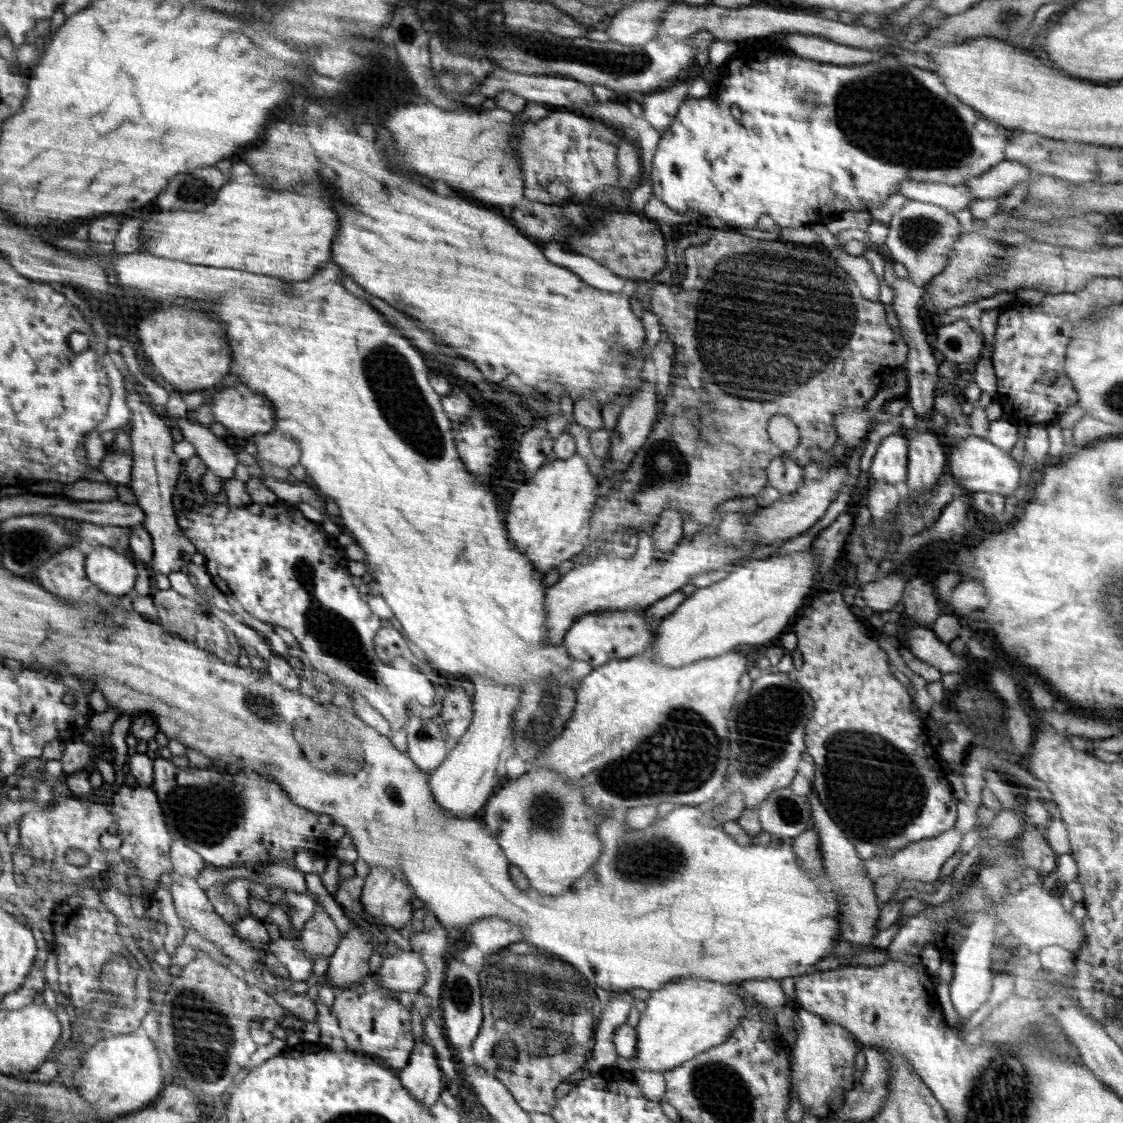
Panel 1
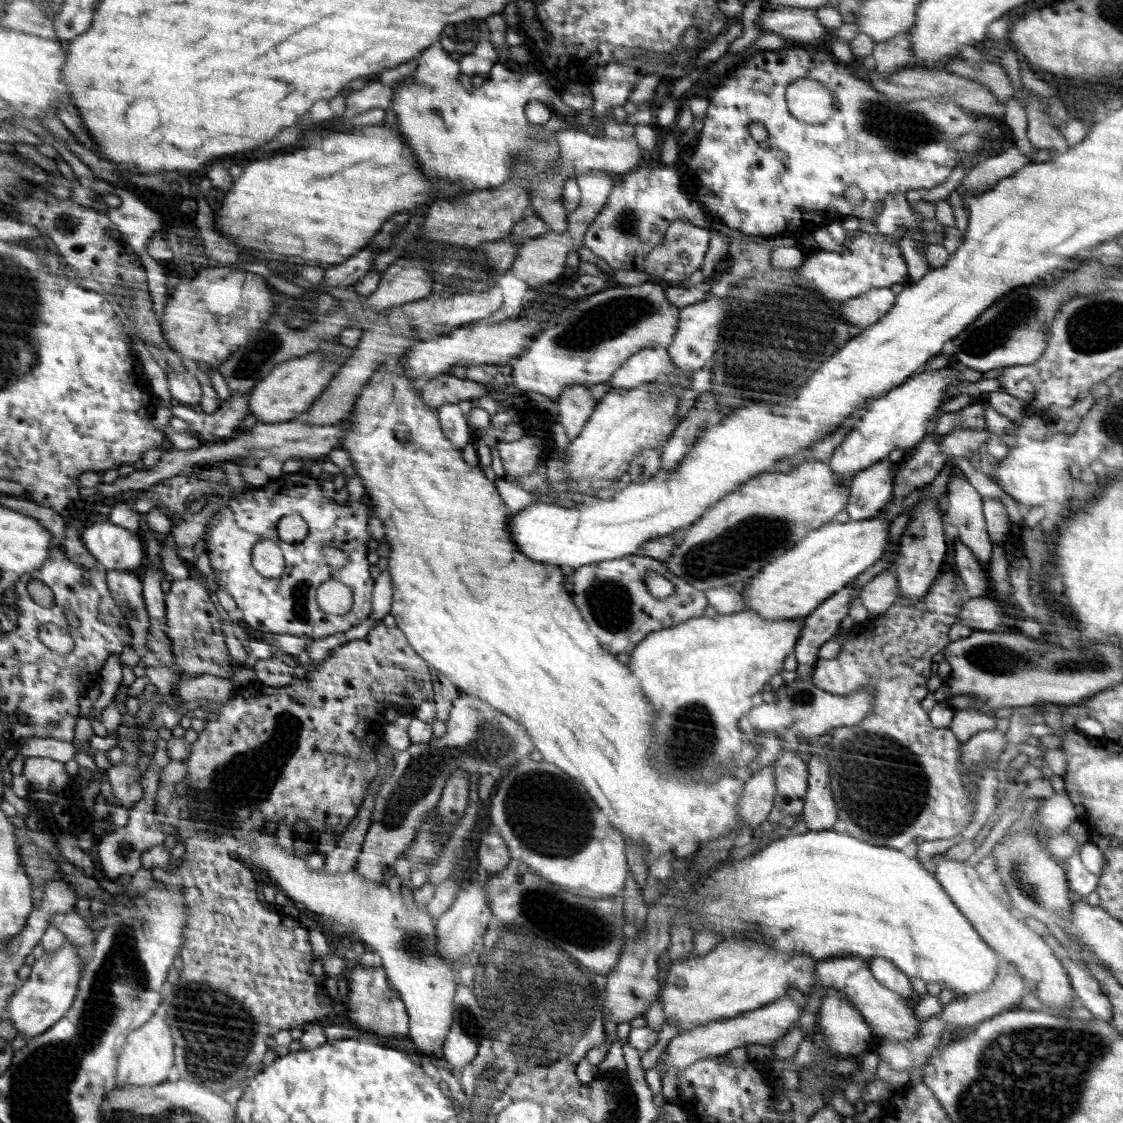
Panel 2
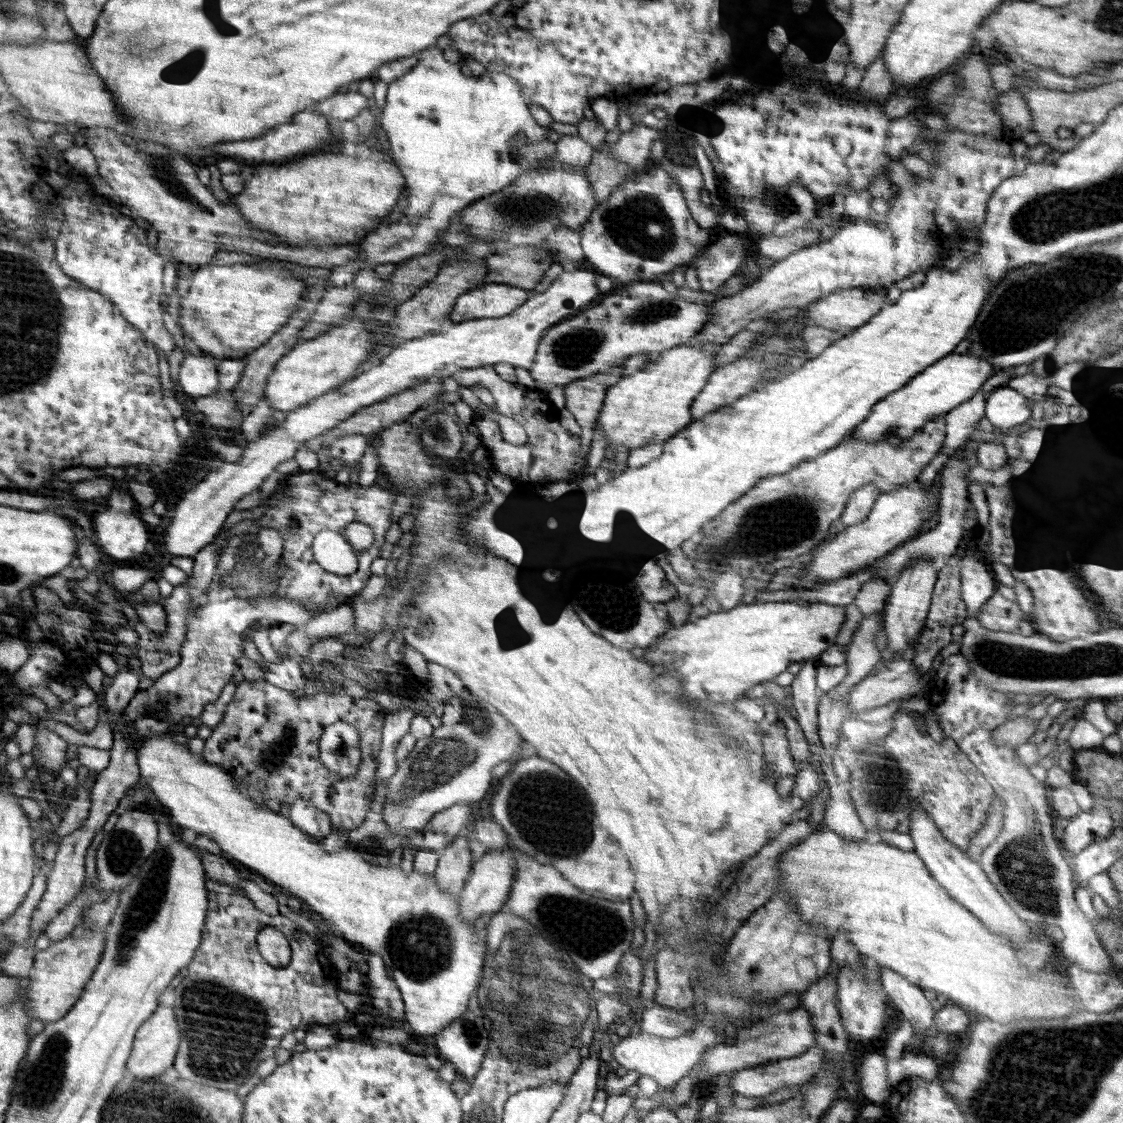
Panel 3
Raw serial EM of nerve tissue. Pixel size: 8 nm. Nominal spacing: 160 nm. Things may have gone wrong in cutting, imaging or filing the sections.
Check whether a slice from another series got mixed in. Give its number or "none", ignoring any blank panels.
none

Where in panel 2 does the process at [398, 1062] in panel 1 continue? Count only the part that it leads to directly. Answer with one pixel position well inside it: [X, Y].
[371, 1004]

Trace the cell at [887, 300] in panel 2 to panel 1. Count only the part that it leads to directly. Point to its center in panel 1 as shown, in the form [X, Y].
[921, 235]

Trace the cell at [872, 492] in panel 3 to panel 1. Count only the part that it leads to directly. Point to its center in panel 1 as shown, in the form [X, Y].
[888, 466]

